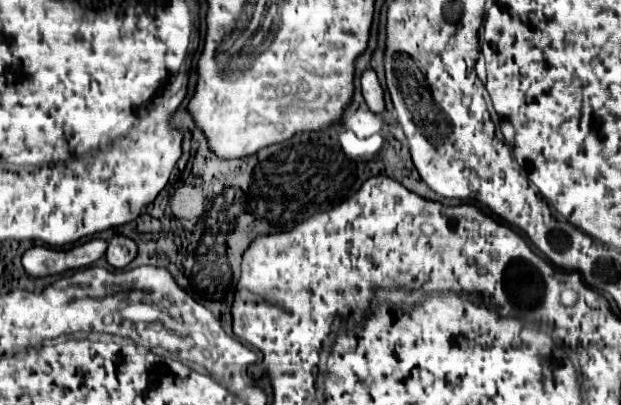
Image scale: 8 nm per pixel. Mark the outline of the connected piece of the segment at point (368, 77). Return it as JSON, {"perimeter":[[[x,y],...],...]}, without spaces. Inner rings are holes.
{"perimeter":[[[372,67],[362,71],[360,85],[362,85],[362,95],[364,95],[370,111],[372,113],[380,113],[384,109],[384,91],[382,91],[382,87],[378,83],[378,77],[372,71]]]}

